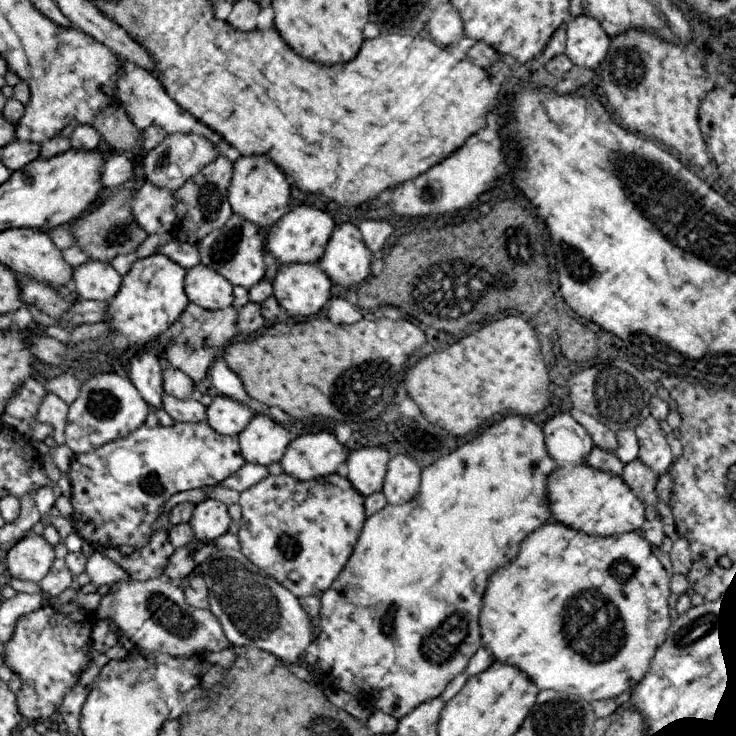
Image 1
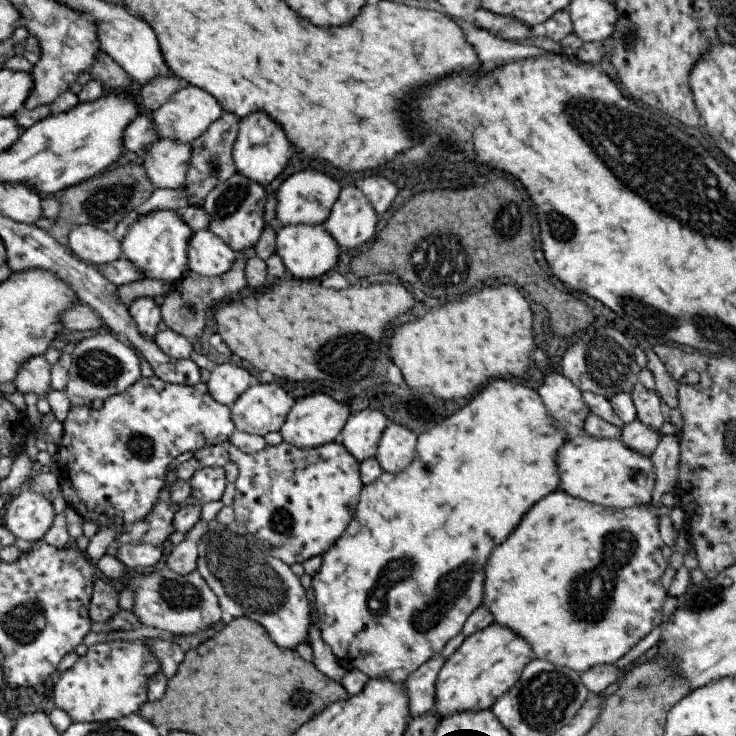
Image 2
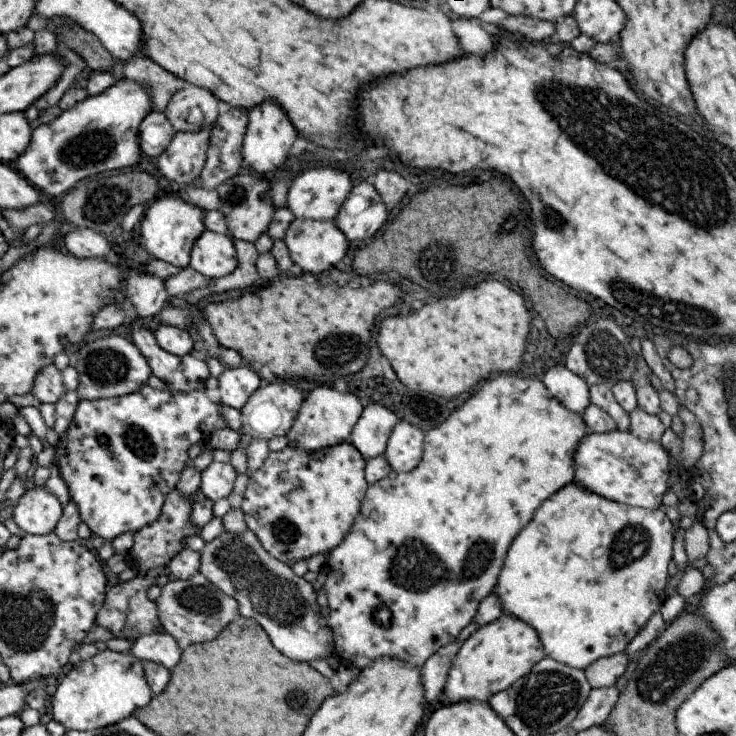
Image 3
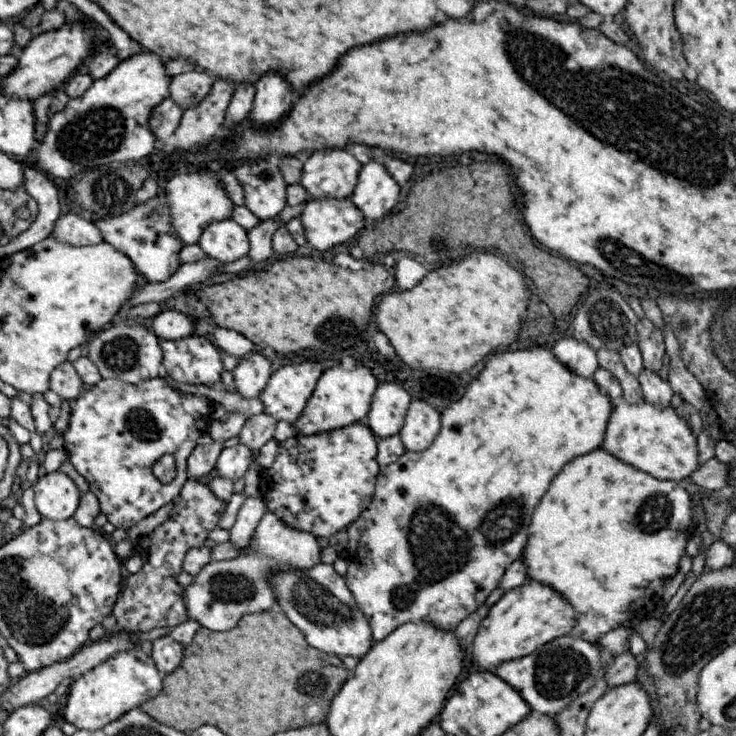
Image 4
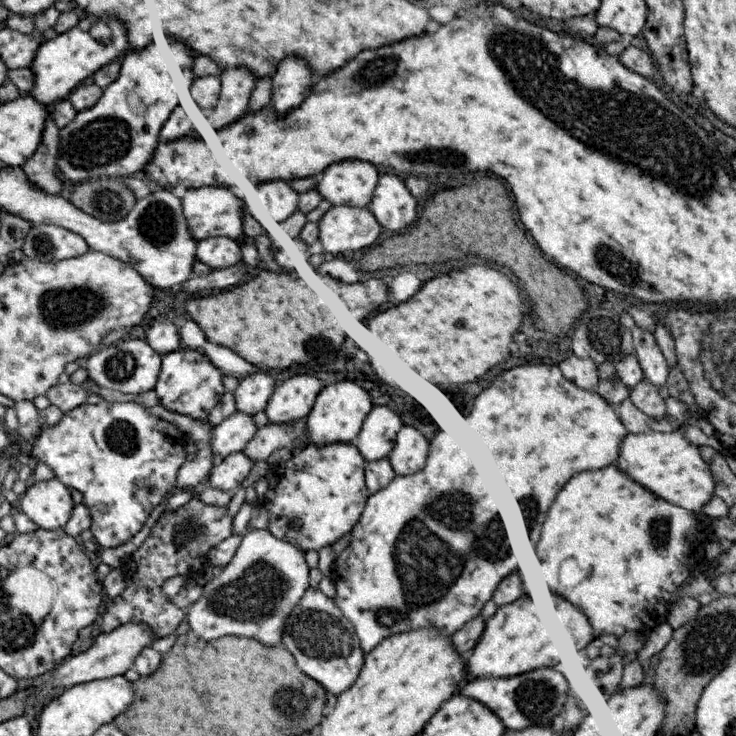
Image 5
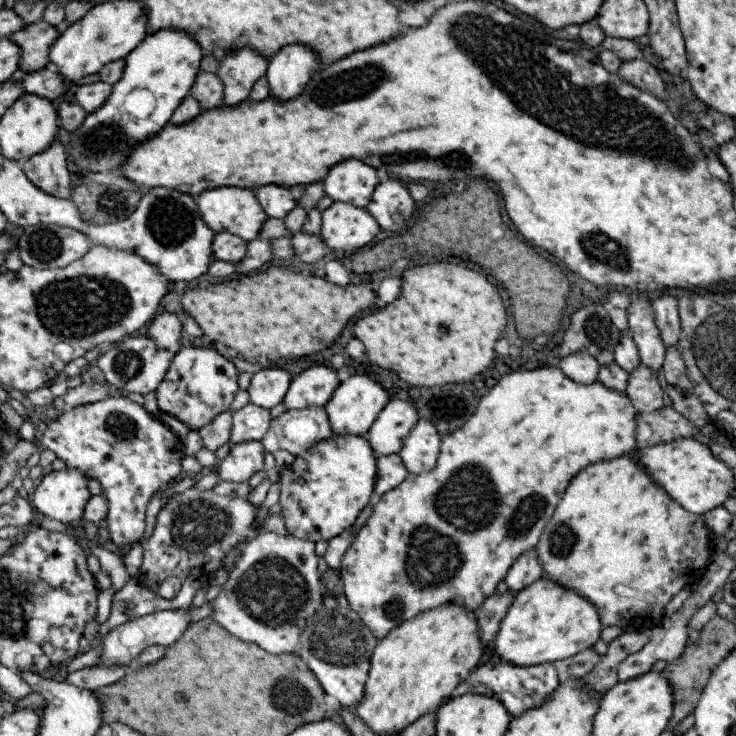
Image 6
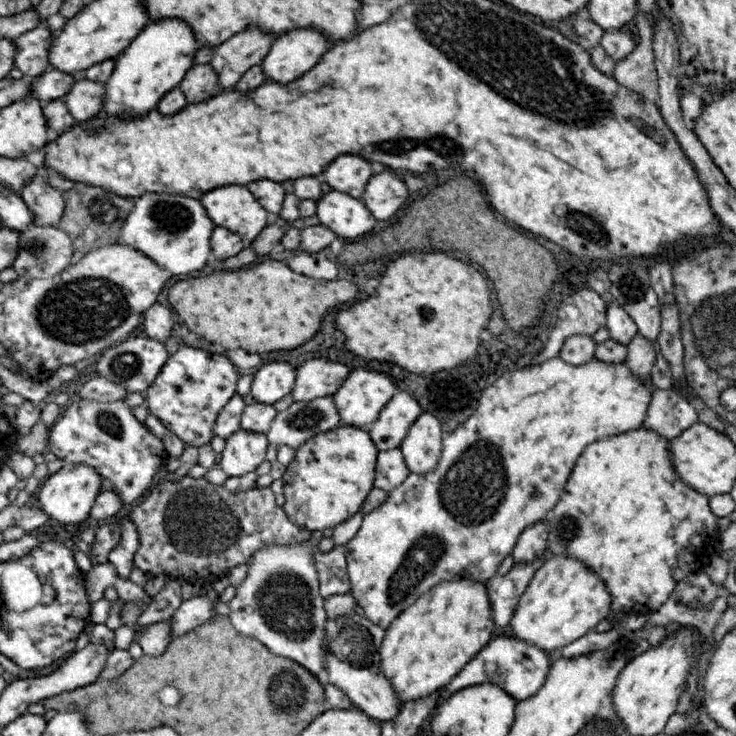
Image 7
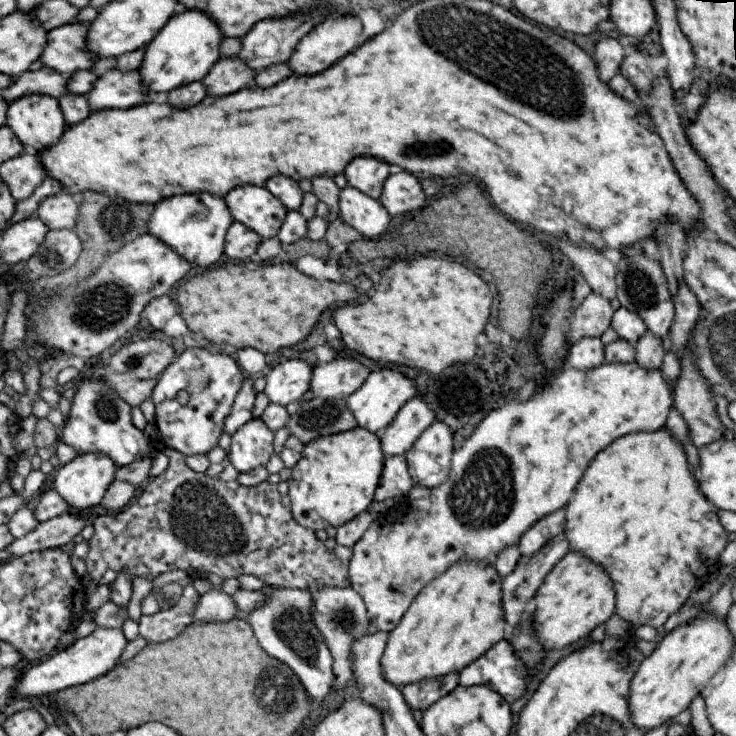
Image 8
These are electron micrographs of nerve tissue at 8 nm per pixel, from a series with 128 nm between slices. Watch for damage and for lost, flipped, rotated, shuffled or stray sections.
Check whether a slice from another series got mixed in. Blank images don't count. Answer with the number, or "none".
none

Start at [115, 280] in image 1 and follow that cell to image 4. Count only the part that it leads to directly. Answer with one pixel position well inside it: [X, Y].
[73, 230]

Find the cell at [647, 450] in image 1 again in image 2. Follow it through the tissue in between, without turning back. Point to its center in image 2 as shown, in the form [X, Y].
[647, 403]

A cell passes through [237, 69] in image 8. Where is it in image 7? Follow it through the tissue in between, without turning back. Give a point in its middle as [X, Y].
[200, 83]

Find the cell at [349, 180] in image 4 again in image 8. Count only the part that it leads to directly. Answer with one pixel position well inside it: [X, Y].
[367, 175]

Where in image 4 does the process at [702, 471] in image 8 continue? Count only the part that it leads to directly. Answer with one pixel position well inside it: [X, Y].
[654, 438]

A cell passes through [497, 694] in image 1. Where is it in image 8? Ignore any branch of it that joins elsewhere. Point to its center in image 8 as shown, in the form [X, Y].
[576, 596]

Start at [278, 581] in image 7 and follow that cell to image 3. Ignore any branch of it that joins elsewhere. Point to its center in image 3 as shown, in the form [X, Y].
[193, 610]

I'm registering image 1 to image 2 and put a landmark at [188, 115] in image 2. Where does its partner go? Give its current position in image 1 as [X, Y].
[189, 150]

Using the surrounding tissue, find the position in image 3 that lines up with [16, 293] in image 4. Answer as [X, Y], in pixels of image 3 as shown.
[13, 302]

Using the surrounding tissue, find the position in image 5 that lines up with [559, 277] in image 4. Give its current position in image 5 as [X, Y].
[560, 298]

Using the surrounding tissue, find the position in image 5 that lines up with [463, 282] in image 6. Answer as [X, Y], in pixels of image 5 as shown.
[470, 277]

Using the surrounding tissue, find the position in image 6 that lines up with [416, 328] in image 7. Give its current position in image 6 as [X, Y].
[423, 334]

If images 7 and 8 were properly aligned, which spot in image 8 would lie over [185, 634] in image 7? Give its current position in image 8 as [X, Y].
[183, 634]

